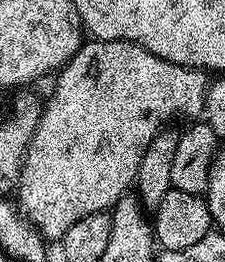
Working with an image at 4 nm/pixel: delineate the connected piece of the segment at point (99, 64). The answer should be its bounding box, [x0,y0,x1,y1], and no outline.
[16,41,208,241]

